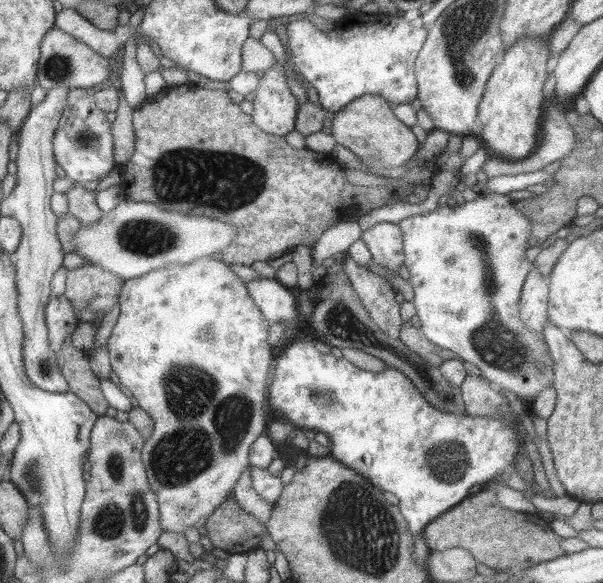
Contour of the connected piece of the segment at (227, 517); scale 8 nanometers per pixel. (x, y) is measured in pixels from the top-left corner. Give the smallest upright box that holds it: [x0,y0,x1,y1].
[205,495,266,555]

